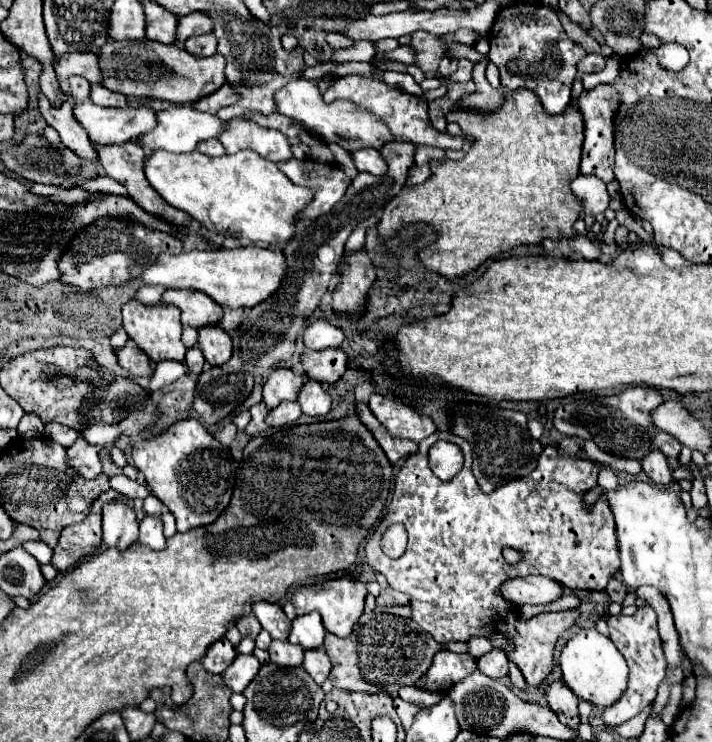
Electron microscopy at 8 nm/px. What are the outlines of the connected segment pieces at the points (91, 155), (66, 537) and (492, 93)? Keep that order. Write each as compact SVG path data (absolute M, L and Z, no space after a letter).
M40 94L38 100L40 100L40 112L42 112L44 120L60 134L64 146L70 148L80 160L98 164L98 154L96 154L86 130L76 122L76 118L72 114L74 100L72 98L66 100L60 108L54 108L44 94Z
M102 494L96 504L92 506L90 514L68 528L62 530L62 536L54 548L52 566L60 572L66 572L68 568L74 568L80 558L92 556L94 552L86 552L86 546L100 546L102 544L102 506L112 500L114 494Z
M488 62L474 64L472 80L476 84L476 92L466 94L464 98L460 98L454 108L466 108L466 110L474 110L474 112L494 112L494 110L498 110L498 104L504 104L504 92L494 90L488 84L486 76L480 74L480 66L486 66L486 64Z

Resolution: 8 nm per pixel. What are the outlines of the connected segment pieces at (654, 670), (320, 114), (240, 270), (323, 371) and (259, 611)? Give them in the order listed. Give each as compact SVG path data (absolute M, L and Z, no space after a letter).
M648 604L638 606L636 614L632 614L632 616L624 616L624 614L610 616L608 630L610 630L610 640L614 642L614 646L618 646L618 650L622 652L622 656L626 658L626 664L630 668L626 692L612 706L602 710L602 720L606 726L620 726L652 704L652 700L656 698L656 688L664 678L666 658L662 654L660 636L658 636L658 628L656 628L656 612Z
M303 78L292 79L284 88L276 90L274 94L274 102L280 114L300 122L310 134L326 140L326 142L336 142L340 144L344 150L354 152L360 148L382 148L382 144L392 142L394 136L390 134L390 130L386 128L386 124L372 116L372 112L368 112L365 108L354 106L352 102L322 102L322 94L319 90L310 90L310 86L303 87L303 84L310 83L309 80Z
M242 246L234 250L192 250L192 252L182 252L178 256L172 254L160 254L160 258L144 270L140 276L144 284L160 284L164 288L190 288L208 294L212 300L216 300L220 306L226 308L252 308L266 300L278 286L280 280L284 278L286 272L286 262L280 250L272 252L266 248L258 246Z
M342 348L336 350L304 350L302 354L304 372L316 382L338 382L348 370L348 356Z
M256 602L252 606L252 612L256 614L256 618L260 620L262 628L270 632L272 638L276 640L286 640L292 628L292 622L286 618L284 610L278 604L270 604L270 602Z

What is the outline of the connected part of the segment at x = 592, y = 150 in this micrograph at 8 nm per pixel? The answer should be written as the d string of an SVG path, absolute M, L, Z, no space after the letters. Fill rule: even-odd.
M600 84L592 90L584 90L578 100L578 110L584 116L584 136L586 136L580 172L594 174L604 182L614 180L614 170L612 170L612 166L614 166L614 126L612 126L612 120L618 112L618 104L620 104L620 96L608 84Z

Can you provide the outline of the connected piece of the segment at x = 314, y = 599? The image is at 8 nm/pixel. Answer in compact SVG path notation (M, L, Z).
M342 576L342 578L334 578L322 586L308 586L308 588L300 588L296 590L296 594L292 596L292 604L296 606L298 614L308 614L312 610L320 612L324 628L340 638L348 636L354 628L354 624L358 622L358 618L362 616L364 610L364 598L366 598L368 590L366 584L362 584L360 580Z

